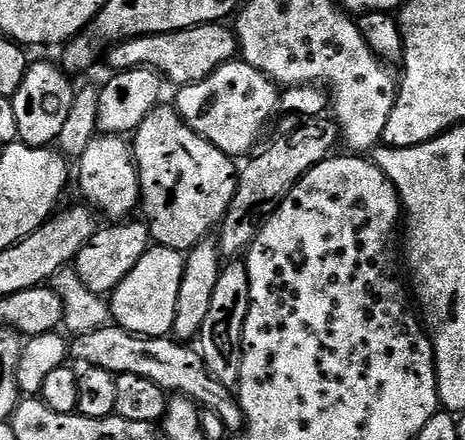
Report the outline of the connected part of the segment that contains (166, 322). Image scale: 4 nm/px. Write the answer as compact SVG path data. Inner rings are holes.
M157 244L149 247L146 255L134 267L134 271L130 271L130 275L126 275L126 279L122 279L122 283L118 283L118 287L110 295L111 320L119 328L125 329L128 333L137 333L139 337L169 336L172 333L176 312L178 311L178 293L182 287L185 260L185 254L178 252L176 249L162 247Z

